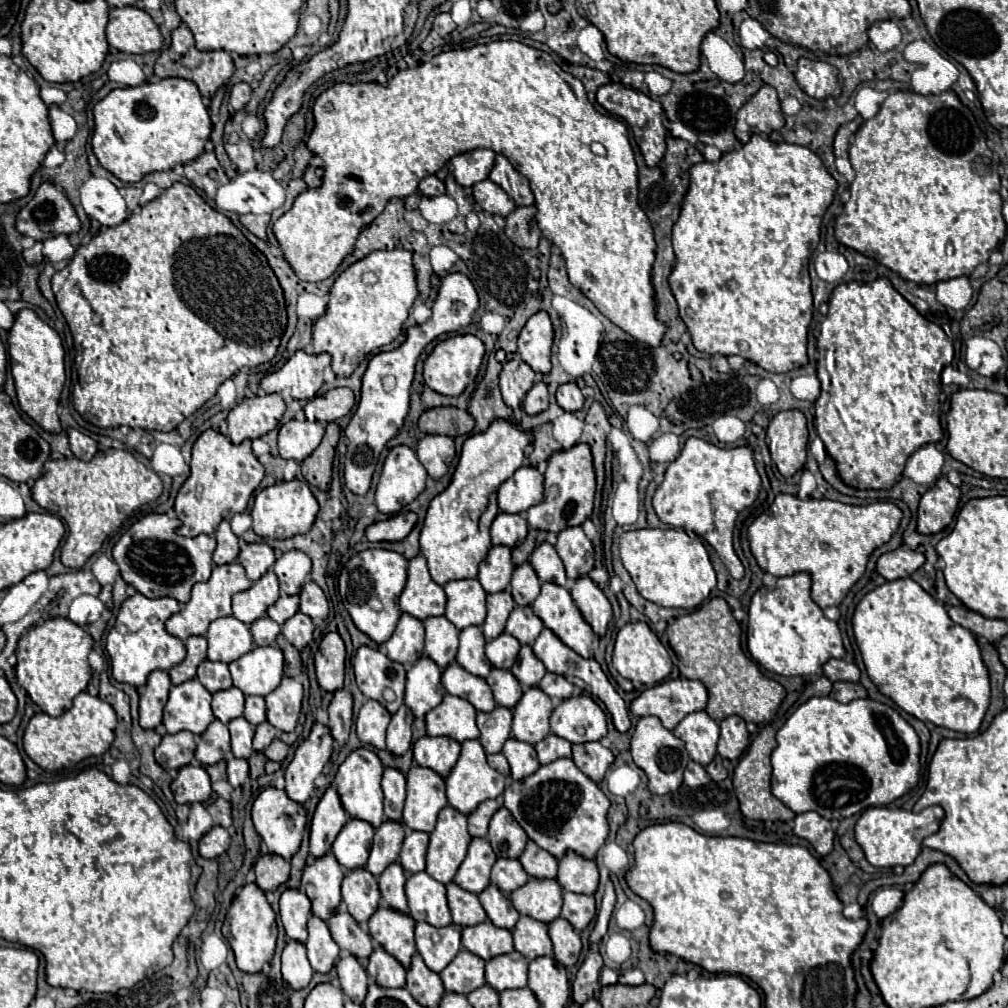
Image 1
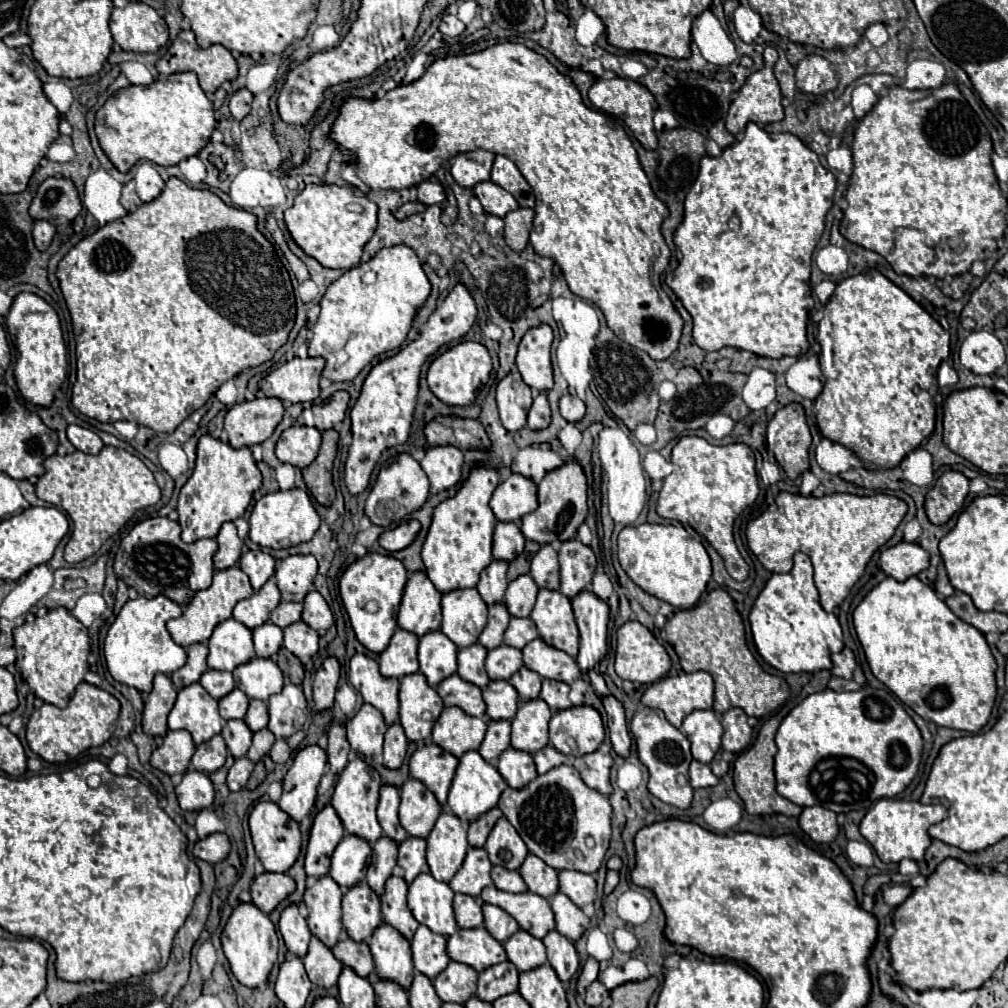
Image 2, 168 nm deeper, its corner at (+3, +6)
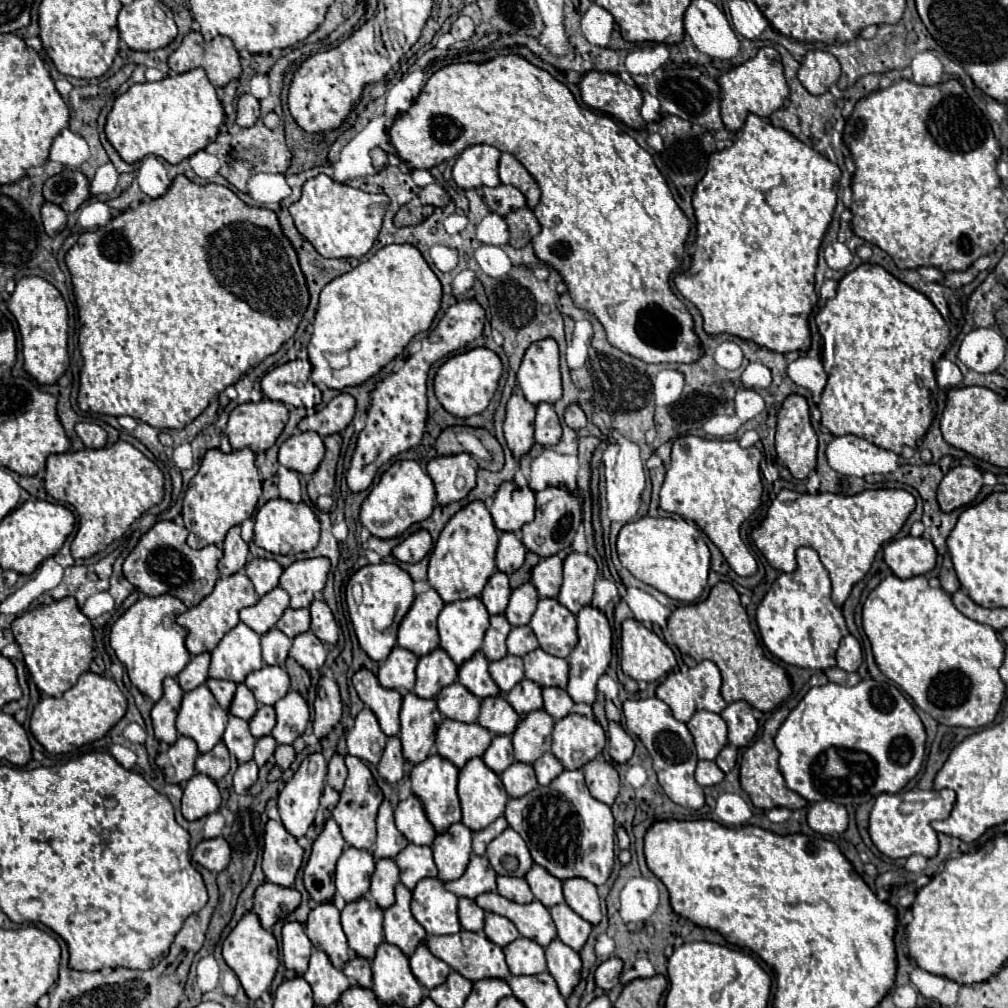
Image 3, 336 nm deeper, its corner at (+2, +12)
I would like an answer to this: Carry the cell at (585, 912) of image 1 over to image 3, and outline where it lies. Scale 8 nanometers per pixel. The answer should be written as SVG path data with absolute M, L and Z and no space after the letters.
M561 902L559 906L553 906L551 916L557 926L557 936L567 946L571 946L573 950L579 952L591 932L591 924L587 920L579 918L579 914L575 914L575 910L571 910L565 902Z

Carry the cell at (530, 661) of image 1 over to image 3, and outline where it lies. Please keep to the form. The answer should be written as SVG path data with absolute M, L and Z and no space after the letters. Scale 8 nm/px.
M519 682L519 686L513 686L511 694L507 694L507 702L515 708L517 714L525 714L531 710L543 708L543 698L541 698L541 686L535 686L535 682Z

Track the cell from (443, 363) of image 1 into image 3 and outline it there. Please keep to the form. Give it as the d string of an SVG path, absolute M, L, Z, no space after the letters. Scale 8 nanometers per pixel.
M471 348L467 352L455 354L449 360L445 360L435 374L433 386L435 386L437 400L453 416L465 418L471 414L479 414L487 408L489 400L493 398L493 394L497 390L497 382L501 378L501 372L503 372L501 360L489 348Z

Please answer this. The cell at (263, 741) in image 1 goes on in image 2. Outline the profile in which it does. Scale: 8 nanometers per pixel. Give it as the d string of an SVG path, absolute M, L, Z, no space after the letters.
M270 730L256 732L256 734L254 734L254 740L252 740L252 746L250 746L250 752L248 752L248 758L250 758L252 762L262 760L262 758L270 752L274 740L276 740L276 738L274 738L274 734L272 734Z

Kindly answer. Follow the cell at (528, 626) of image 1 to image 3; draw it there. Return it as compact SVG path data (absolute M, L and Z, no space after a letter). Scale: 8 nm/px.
M515 626L515 628L511 628L511 632L507 636L507 650L509 650L509 654L525 656L527 652L535 650L537 646L539 646L537 638L535 638L535 634L531 634L529 626Z

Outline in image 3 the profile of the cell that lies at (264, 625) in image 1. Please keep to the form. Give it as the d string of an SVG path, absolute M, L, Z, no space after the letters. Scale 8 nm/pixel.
M271 628L267 634L261 636L263 660L267 664L283 666L287 654L289 654L289 648L291 648L291 638L287 638L279 628Z

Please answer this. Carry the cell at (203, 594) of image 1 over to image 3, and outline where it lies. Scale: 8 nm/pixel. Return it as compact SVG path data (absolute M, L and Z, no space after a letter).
M245 572L231 574L227 578L219 578L211 594L203 596L203 600L197 606L193 606L187 612L177 616L179 626L183 626L187 630L187 638L185 638L187 650L191 654L211 652L217 646L217 642L223 638L223 634L229 632L239 622L239 610L245 606L253 606L257 600L259 600L259 596L257 596L251 580L245 576Z

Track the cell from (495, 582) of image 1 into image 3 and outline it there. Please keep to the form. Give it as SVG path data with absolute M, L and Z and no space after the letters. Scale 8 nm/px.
M497 570L487 580L487 586L481 592L481 600L483 600L485 608L489 610L489 614L503 614L507 608L507 602L509 602L509 594L511 594L509 576Z

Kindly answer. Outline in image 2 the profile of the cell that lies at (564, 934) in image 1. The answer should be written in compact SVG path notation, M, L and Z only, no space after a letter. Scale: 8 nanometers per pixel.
M552 930L544 938L548 962L554 968L556 976L566 984L578 970L578 952L570 940L566 940L560 932Z

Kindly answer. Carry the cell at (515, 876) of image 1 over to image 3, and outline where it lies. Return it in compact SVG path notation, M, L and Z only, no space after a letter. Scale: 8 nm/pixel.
M499 876L497 878L497 892L513 902L521 902L527 904L531 902L535 896L531 894L531 888L527 886L525 878L507 878L507 876Z

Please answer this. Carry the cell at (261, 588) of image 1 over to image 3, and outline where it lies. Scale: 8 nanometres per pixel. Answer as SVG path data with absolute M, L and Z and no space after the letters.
M277 586L275 590L261 596L255 606L243 608L239 616L241 616L241 622L253 628L257 634L265 634L277 624L277 620L281 618L287 606L289 606L289 594Z

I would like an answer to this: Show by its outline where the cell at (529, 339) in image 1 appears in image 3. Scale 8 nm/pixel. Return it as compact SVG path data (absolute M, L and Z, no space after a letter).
M541 338L527 348L517 370L517 382L531 404L553 404L561 398L559 348L553 338Z

